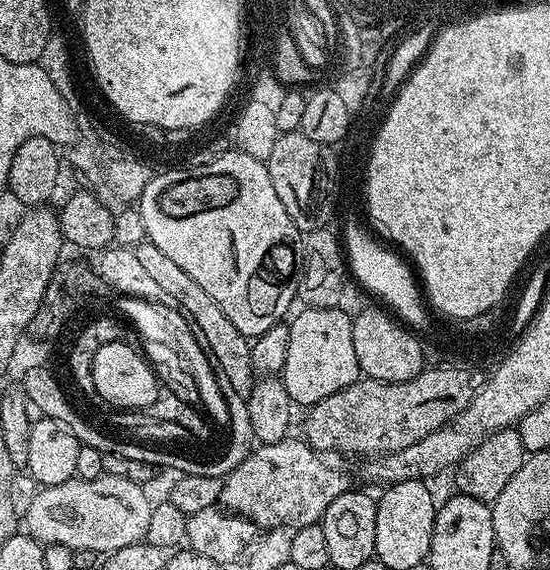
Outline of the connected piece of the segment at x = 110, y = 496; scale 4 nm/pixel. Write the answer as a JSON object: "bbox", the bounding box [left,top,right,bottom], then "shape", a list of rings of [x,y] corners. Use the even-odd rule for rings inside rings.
{"bbox":[24,474,153,554],"shape":[[[103,474],[96,480],[84,481],[73,478],[64,484],[43,487],[31,500],[28,512],[24,514],[24,524],[27,533],[37,539],[43,545],[64,544],[75,552],[96,551],[101,554],[109,554],[126,546],[139,544],[143,541],[148,530],[148,522],[151,520],[153,510],[152,502],[149,502],[146,490],[134,481],[126,478]]]}

